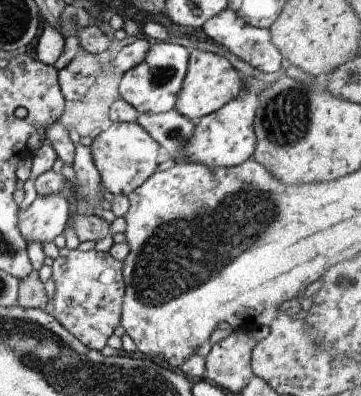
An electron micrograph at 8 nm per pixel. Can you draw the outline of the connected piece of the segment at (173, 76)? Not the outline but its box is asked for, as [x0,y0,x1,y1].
[118,40,189,114]

